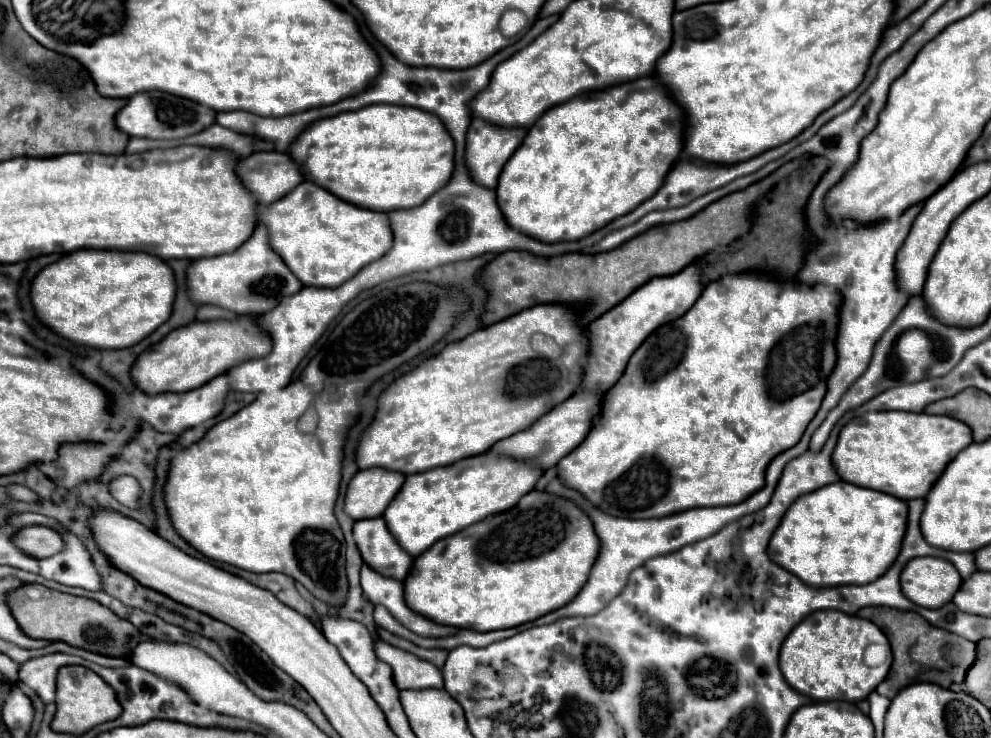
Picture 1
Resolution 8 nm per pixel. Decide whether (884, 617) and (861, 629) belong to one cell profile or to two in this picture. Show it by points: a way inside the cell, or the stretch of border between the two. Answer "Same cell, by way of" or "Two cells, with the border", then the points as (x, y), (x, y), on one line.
Two cells, with the border (857, 615), (876, 624), (890, 641), (894, 660), (890, 672), (888, 672), (884, 679)

